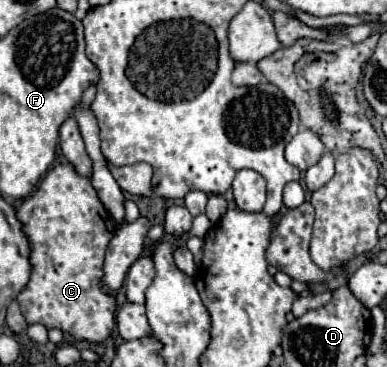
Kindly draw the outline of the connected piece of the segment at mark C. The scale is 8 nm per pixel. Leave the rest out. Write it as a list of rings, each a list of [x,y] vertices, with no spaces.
[[[70,163],[54,165],[42,179],[42,183],[36,187],[36,191],[26,197],[24,203],[18,207],[18,219],[22,221],[24,233],[28,235],[32,245],[32,275],[24,291],[16,297],[22,315],[26,317],[26,323],[42,323],[46,329],[58,327],[70,333],[74,339],[102,343],[112,333],[116,311],[116,299],[102,289],[104,253],[108,241],[112,239],[114,221],[100,203],[90,179],[76,175]]]

